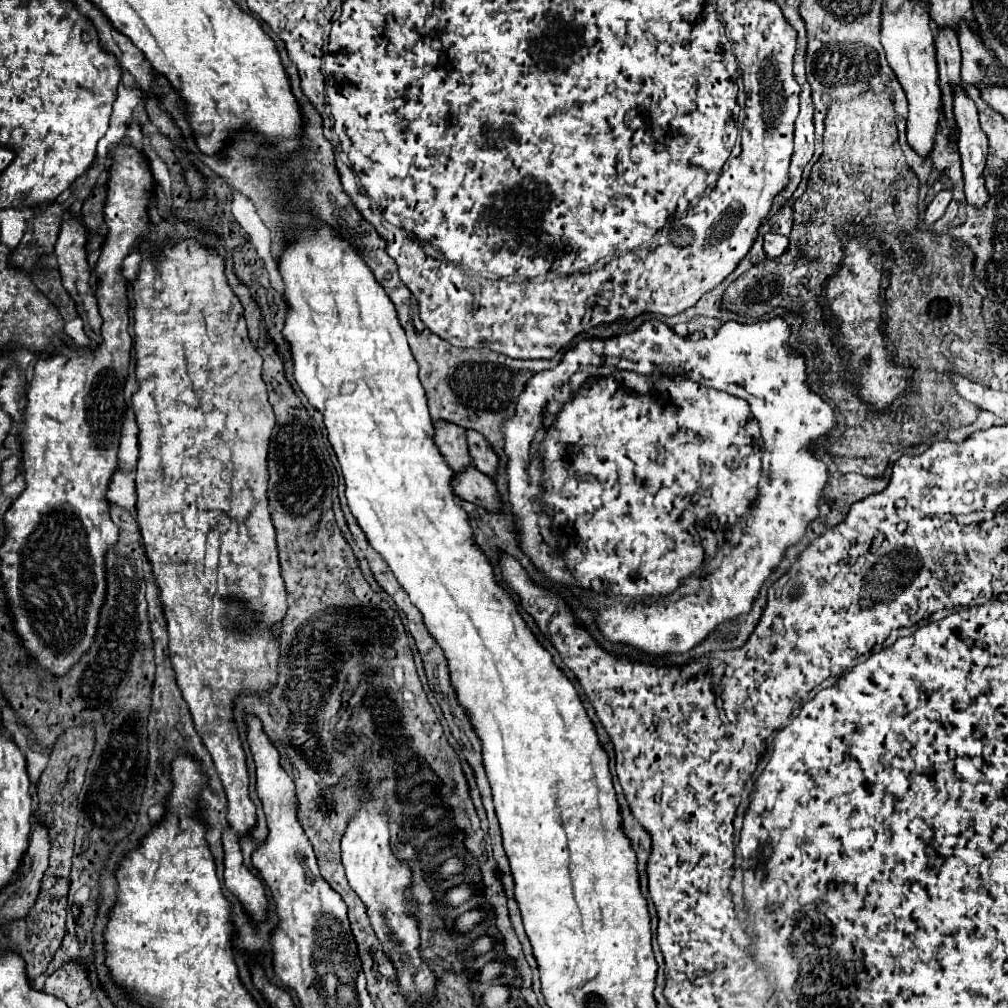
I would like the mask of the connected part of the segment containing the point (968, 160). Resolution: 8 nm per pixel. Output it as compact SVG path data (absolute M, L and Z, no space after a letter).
M957 87L957 91L953 93L953 113L955 113L955 125L957 125L957 149L961 153L961 163L963 163L965 195L971 205L983 207L989 201L989 193L983 181L983 169L985 169L985 159L987 159L987 135L981 131L979 119L977 119L977 107L969 99L963 87Z

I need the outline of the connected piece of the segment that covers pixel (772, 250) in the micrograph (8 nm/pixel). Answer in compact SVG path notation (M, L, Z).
M767 233L763 237L763 249L765 249L767 257L779 257L787 251L787 237L777 235L777 233Z

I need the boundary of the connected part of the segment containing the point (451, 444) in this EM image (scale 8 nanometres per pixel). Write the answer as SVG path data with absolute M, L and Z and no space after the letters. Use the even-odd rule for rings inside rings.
M437 421L435 423L435 445L439 447L441 455L445 455L449 467L455 473L461 473L473 465L469 449L467 449L467 429L455 423Z

